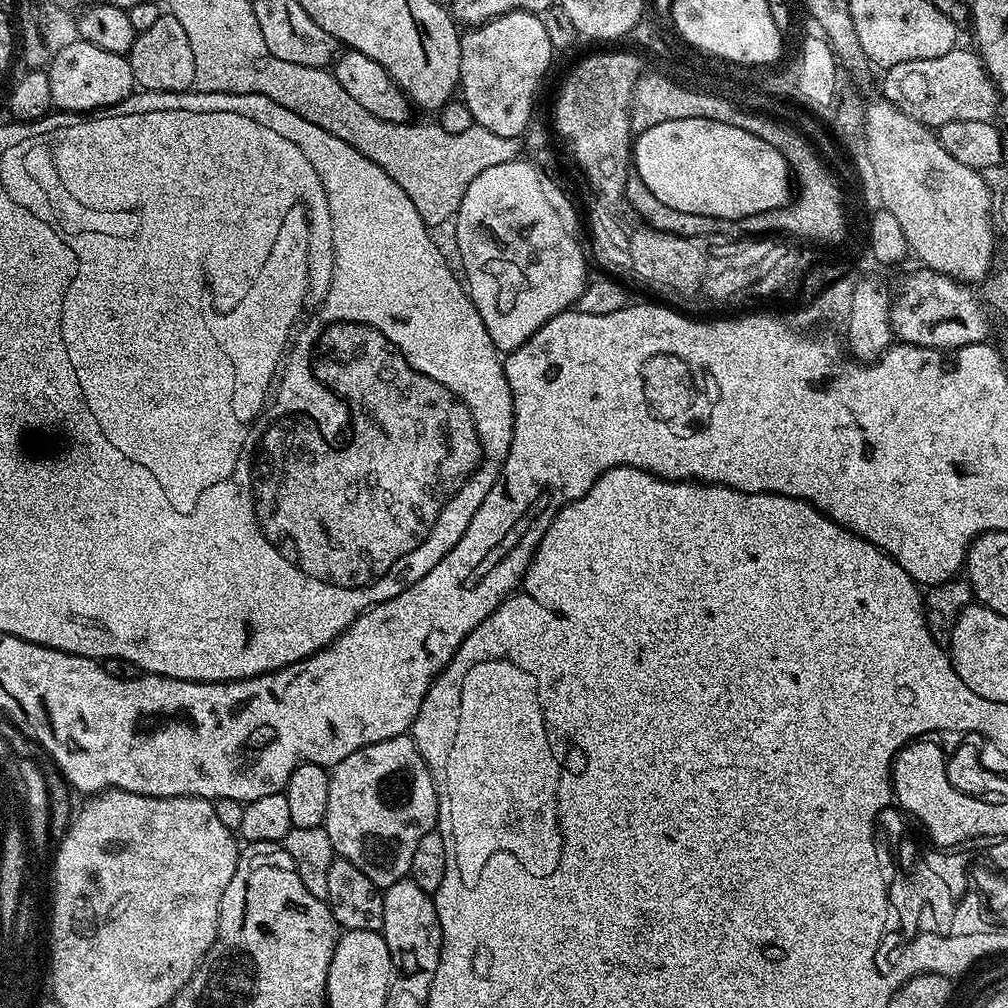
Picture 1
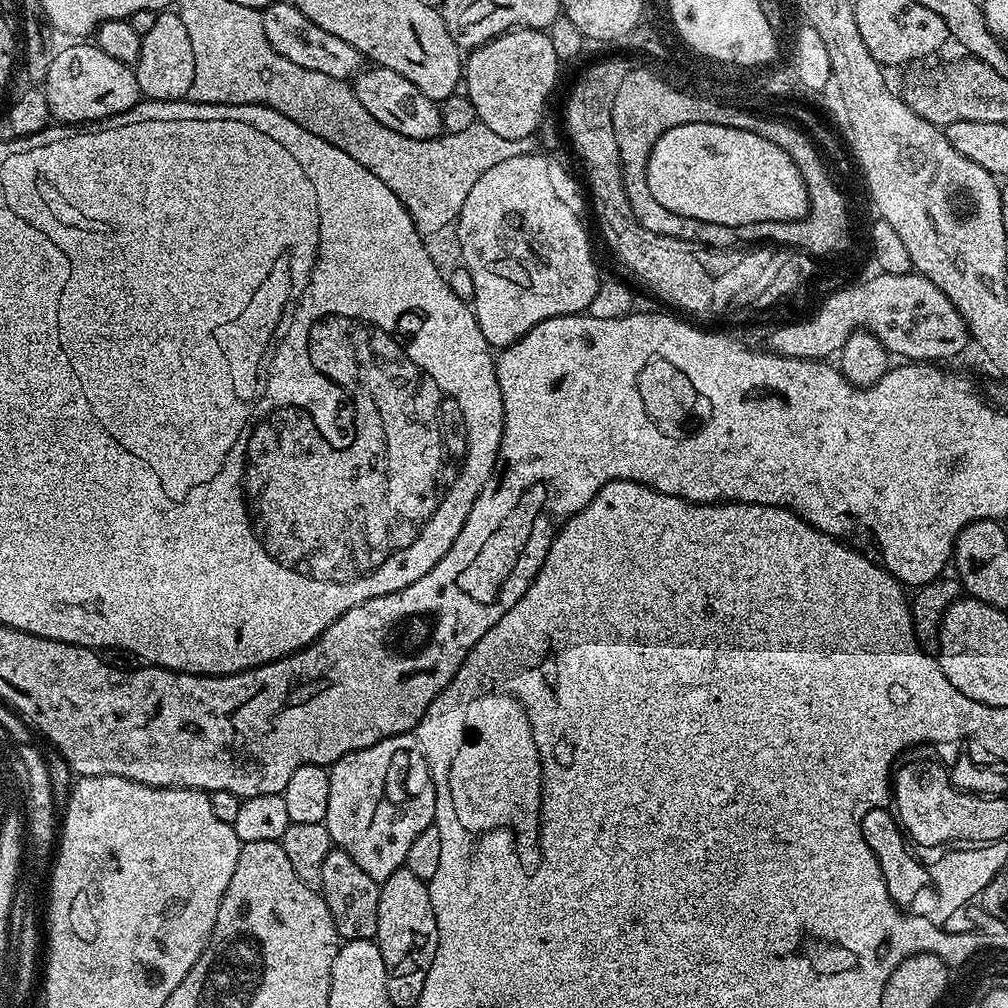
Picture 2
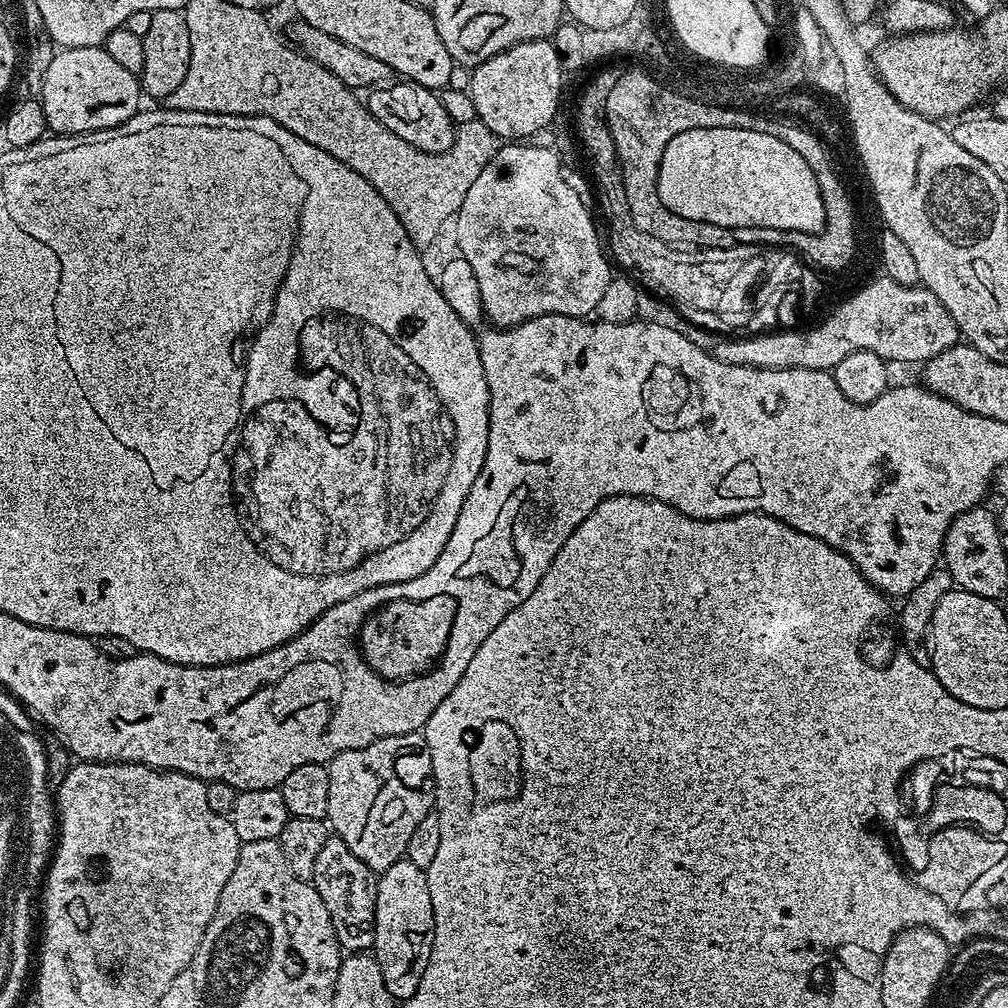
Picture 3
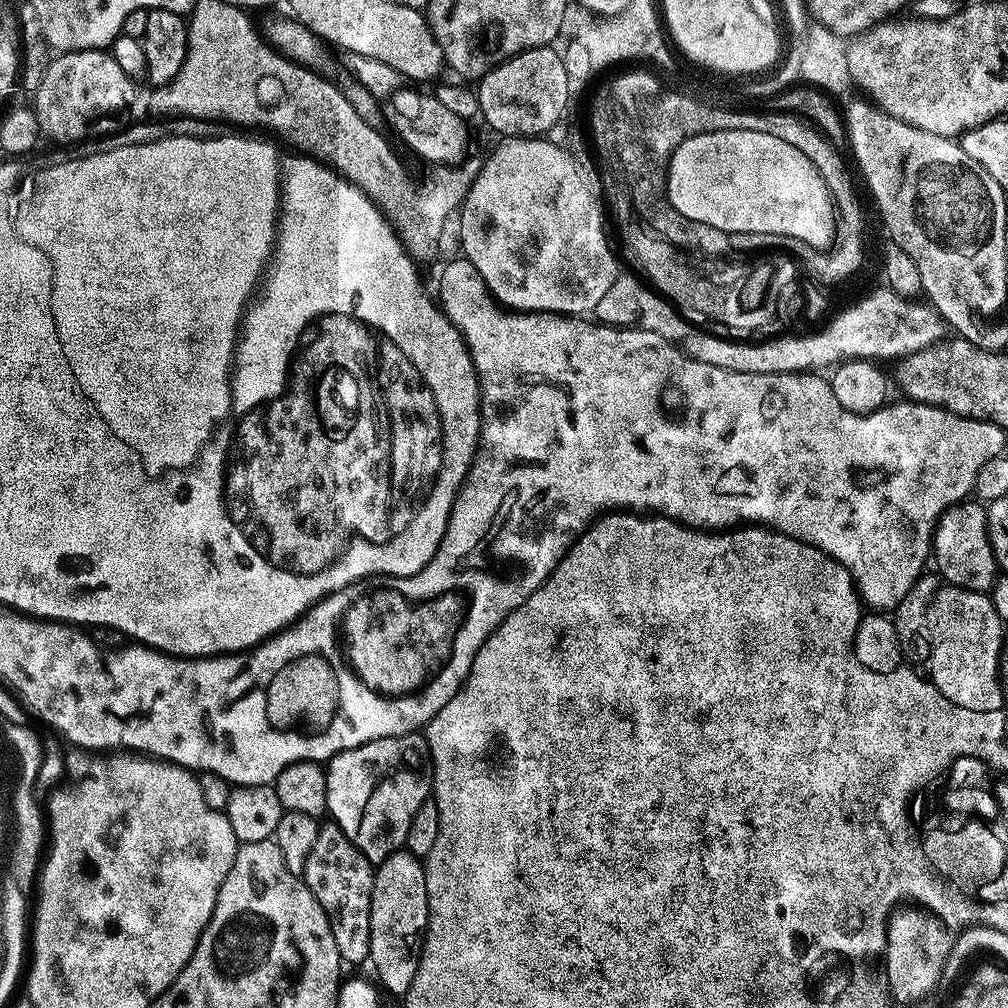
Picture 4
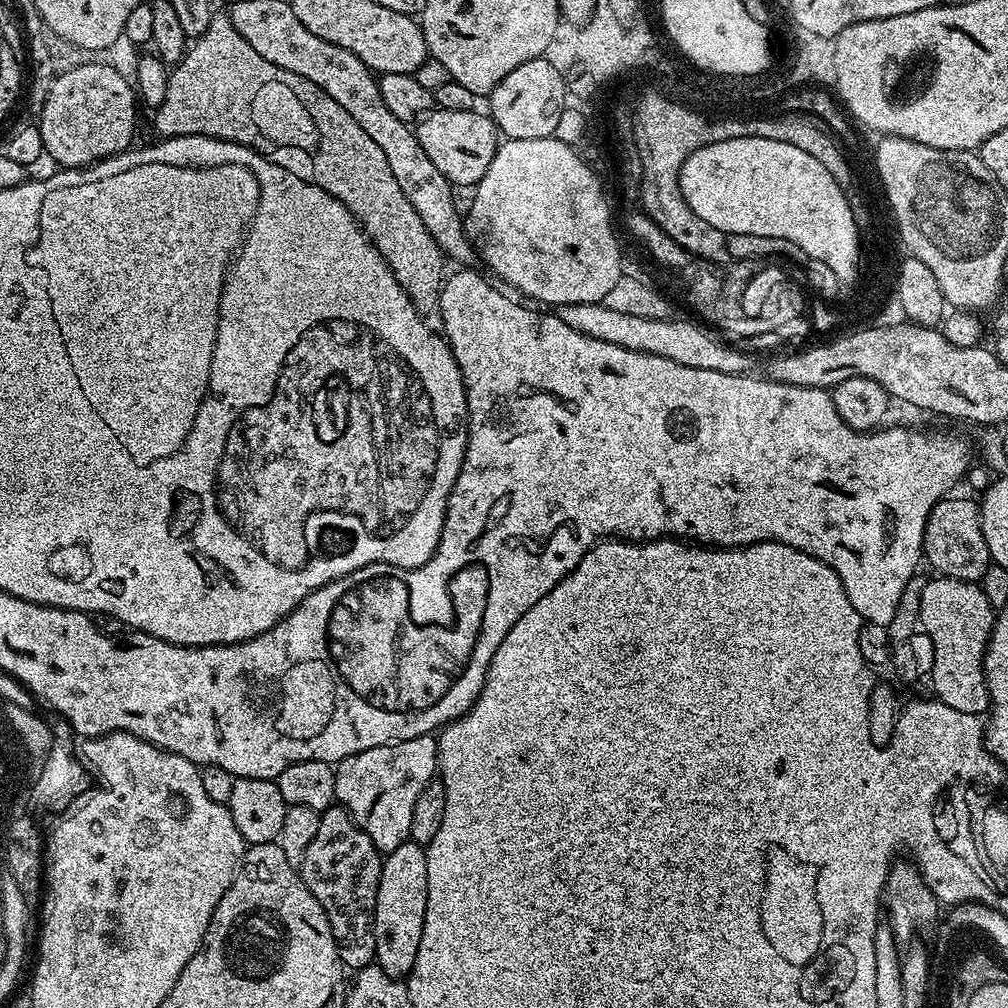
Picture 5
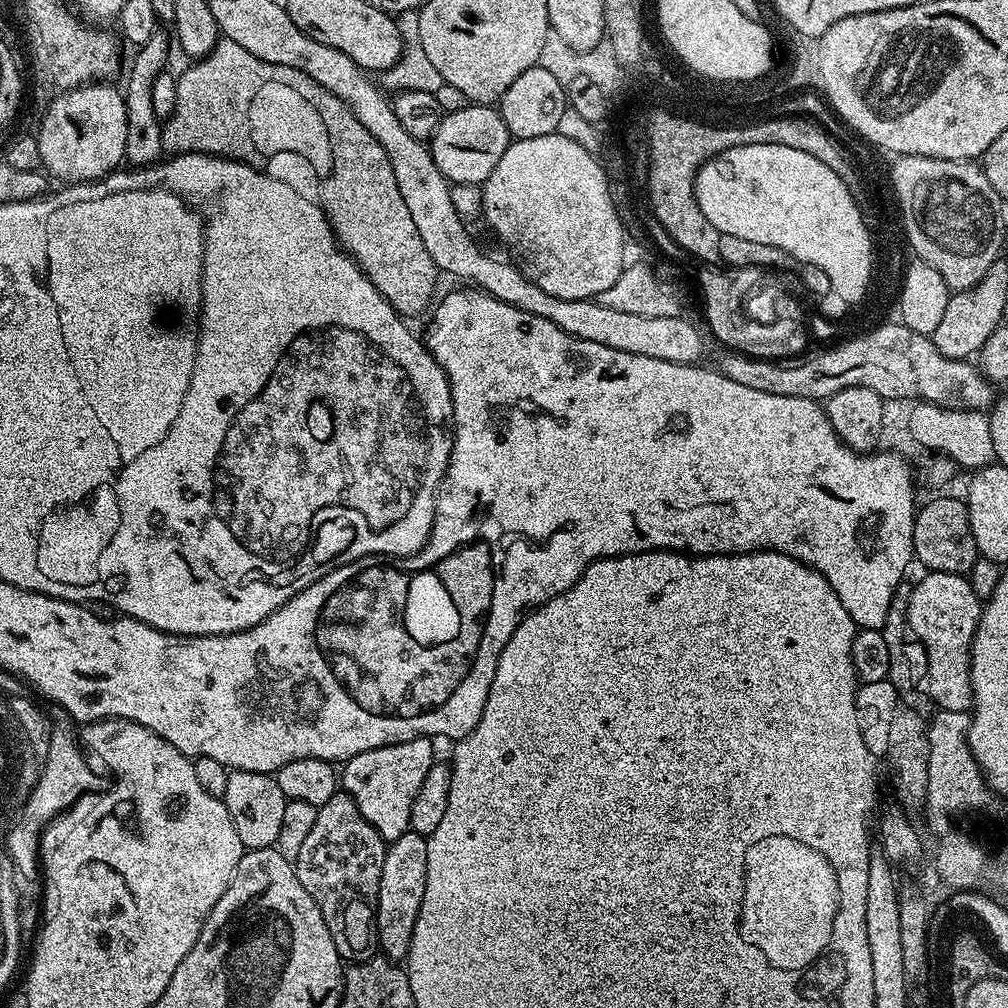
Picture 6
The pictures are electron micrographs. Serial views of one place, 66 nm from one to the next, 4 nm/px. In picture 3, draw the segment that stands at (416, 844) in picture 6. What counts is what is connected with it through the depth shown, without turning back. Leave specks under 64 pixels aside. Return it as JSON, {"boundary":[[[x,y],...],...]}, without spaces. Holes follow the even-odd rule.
{"boundary":[[[405,858],[394,862],[390,870],[379,873],[371,951],[382,970],[382,982],[393,1000],[409,1000],[414,990],[418,990],[420,975],[422,970],[426,970],[426,962],[430,958],[433,930],[434,910],[430,906],[427,871]]]}

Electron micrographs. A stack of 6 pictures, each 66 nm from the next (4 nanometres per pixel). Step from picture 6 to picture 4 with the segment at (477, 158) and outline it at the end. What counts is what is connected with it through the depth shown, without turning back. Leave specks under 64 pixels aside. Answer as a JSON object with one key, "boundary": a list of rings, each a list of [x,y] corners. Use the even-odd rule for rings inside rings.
{"boundary":[[[411,90],[392,97],[386,108],[387,123],[396,127],[396,132],[424,160],[436,164],[432,166],[456,166],[468,152],[469,121],[446,110],[439,104],[435,95],[419,96]]]}

